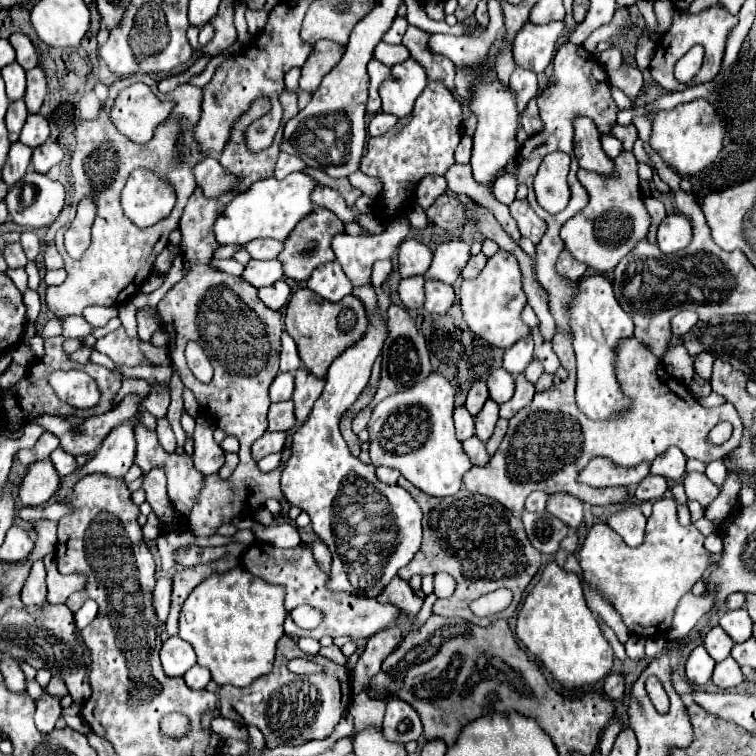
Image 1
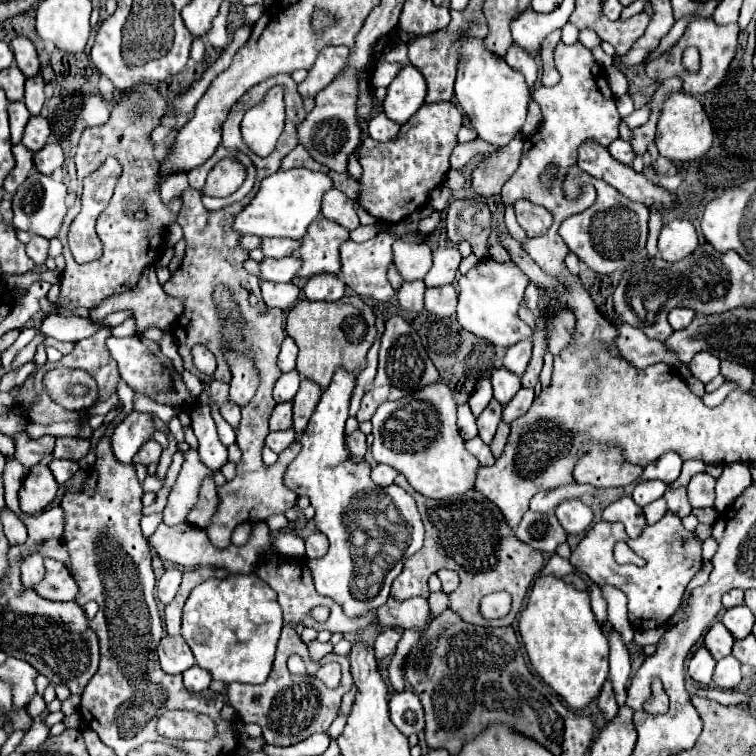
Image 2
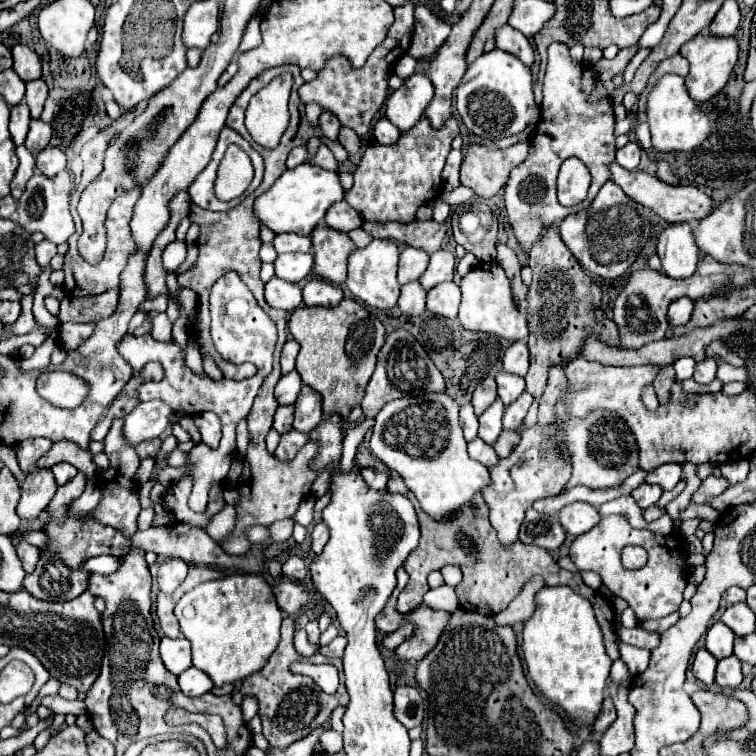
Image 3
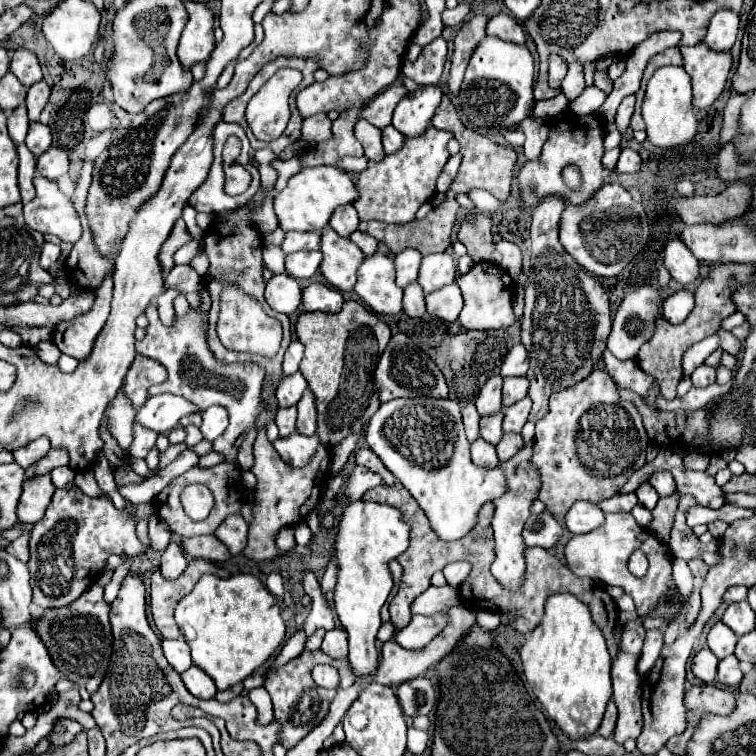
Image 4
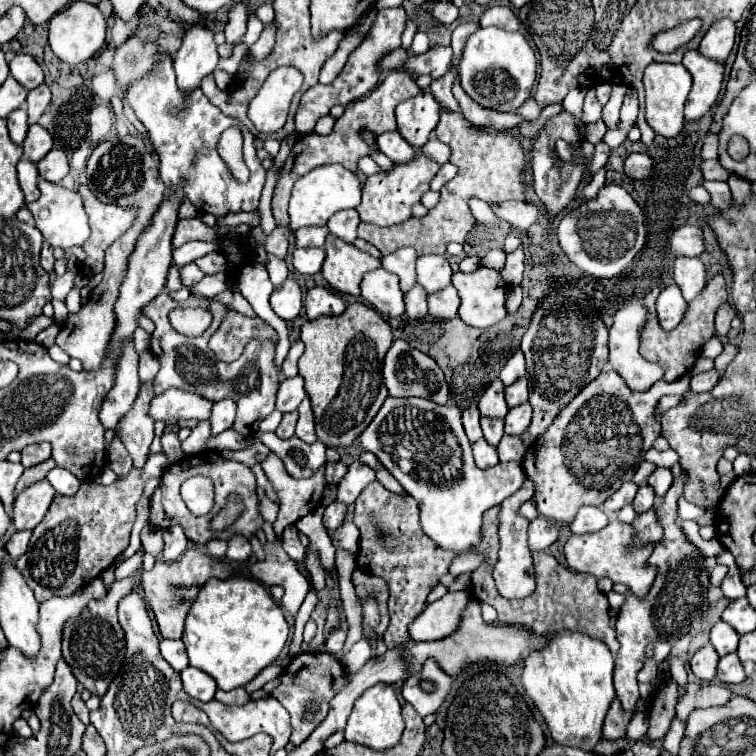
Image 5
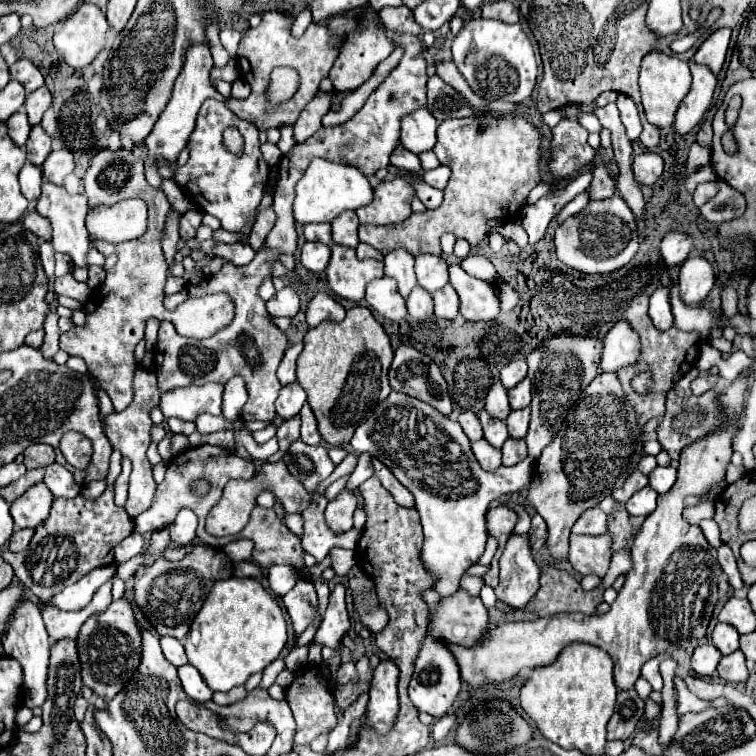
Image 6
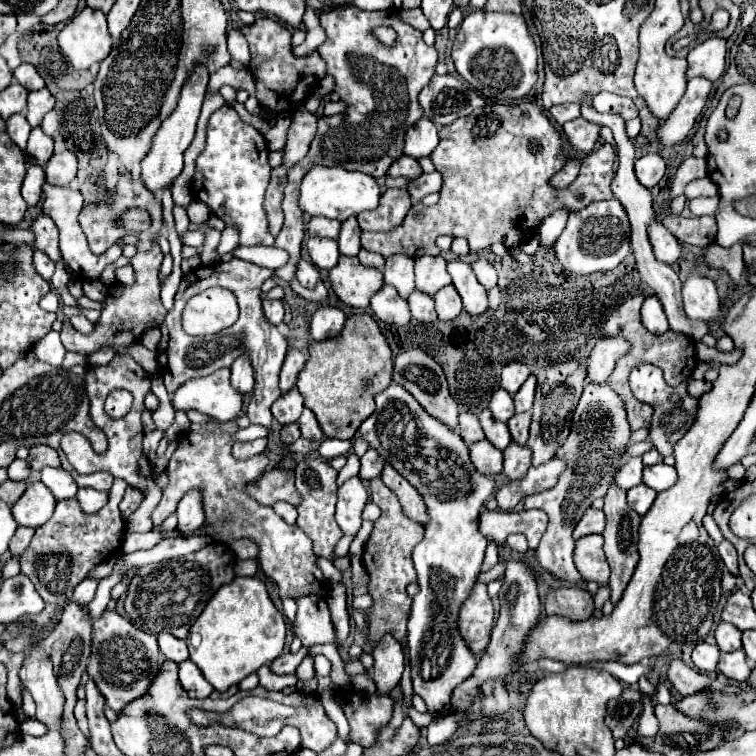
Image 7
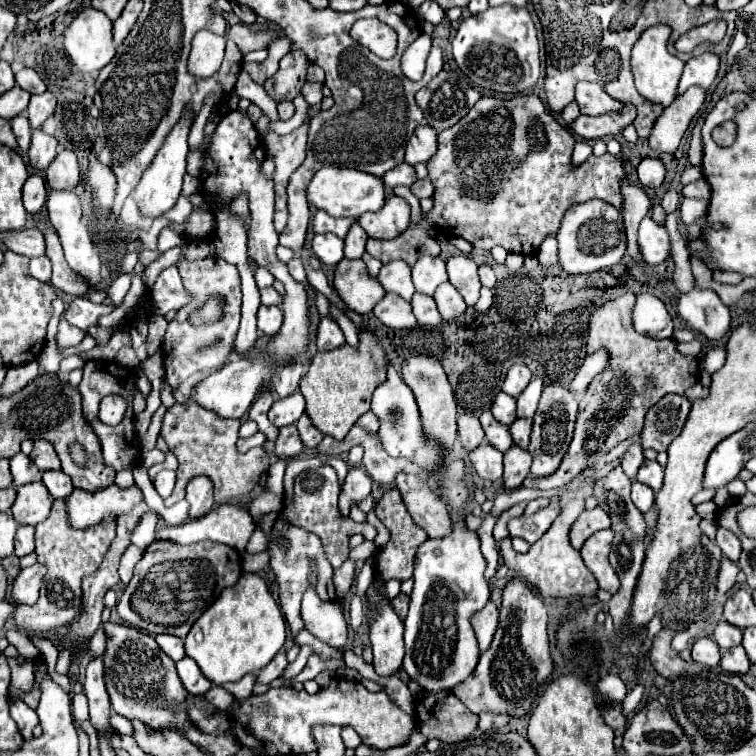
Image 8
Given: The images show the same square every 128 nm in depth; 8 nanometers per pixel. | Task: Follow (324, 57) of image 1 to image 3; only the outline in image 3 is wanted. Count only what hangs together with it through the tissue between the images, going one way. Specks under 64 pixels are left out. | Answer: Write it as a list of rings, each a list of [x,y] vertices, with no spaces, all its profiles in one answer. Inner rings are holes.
[[[408,2],[406,6],[394,10],[394,24],[392,24],[392,30],[388,30],[388,38],[368,56],[368,62],[364,64],[364,68],[356,70],[350,66],[350,62],[346,58],[340,58],[340,56],[328,58],[328,62],[318,72],[318,76],[312,82],[304,82],[298,88],[302,102],[320,104],[324,110],[330,110],[332,114],[336,114],[340,118],[340,122],[344,126],[352,128],[358,136],[366,136],[374,116],[378,114],[378,110],[382,108],[382,104],[388,96],[386,82],[392,72],[392,66],[402,54],[406,54],[406,50],[410,46],[412,26],[414,26],[414,10],[412,10],[412,4]],[[396,54],[398,54],[398,58],[396,58]]]

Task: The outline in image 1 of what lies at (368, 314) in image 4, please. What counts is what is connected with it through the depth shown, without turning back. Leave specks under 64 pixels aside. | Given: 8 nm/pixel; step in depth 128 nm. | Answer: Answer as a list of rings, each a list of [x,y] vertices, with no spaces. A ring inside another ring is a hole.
[[[300,288],[290,296],[284,314],[286,332],[294,338],[300,350],[300,358],[304,366],[318,378],[324,378],[328,366],[334,362],[338,354],[342,354],[350,344],[354,344],[366,330],[366,310],[364,306],[350,294],[342,302],[328,302],[308,288]]]

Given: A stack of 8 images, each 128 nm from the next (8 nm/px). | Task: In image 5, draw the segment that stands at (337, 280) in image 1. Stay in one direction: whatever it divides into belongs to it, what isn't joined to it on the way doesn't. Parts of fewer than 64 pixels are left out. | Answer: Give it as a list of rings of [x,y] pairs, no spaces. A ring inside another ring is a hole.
[[[314,286],[306,294],[304,308],[306,308],[306,316],[310,320],[314,320],[318,316],[338,316],[338,314],[344,312],[346,304],[344,304],[344,300],[338,294],[330,292],[326,288]]]

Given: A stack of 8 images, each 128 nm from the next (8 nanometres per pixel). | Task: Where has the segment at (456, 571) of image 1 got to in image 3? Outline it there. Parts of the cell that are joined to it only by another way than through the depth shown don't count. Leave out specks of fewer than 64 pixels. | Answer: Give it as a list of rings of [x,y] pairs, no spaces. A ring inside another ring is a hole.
[[[392,474],[392,480],[388,482],[388,490],[390,490],[390,492],[400,492],[400,494],[404,494],[406,498],[414,500],[414,494],[412,494],[412,492],[406,488],[404,480],[400,478],[400,474]],[[476,494],[468,506],[462,506],[460,510],[456,510],[440,520],[432,518],[430,514],[424,514],[424,510],[418,506],[418,502],[414,502],[414,508],[416,508],[416,514],[420,520],[422,538],[420,538],[418,548],[404,562],[404,570],[410,574],[410,580],[398,596],[398,610],[410,612],[412,608],[416,608],[422,602],[422,596],[430,589],[427,582],[428,575],[433,571],[440,570],[446,564],[460,566],[460,570],[464,574],[462,582],[456,588],[460,608],[472,610],[478,614],[488,614],[488,616],[496,616],[498,612],[502,612],[520,594],[526,580],[532,578],[534,574],[540,574],[546,580],[546,586],[566,584],[576,594],[590,600],[590,604],[594,606],[600,630],[604,634],[604,644],[606,644],[608,656],[612,660],[620,658],[620,652],[618,652],[618,646],[614,640],[614,608],[612,608],[612,604],[606,602],[602,596],[598,598],[598,592],[588,588],[582,582],[580,574],[562,570],[544,548],[526,545],[520,541],[516,541],[509,548],[502,546],[498,542],[496,530],[492,528],[490,520],[488,520],[488,506],[486,506],[482,494]]]

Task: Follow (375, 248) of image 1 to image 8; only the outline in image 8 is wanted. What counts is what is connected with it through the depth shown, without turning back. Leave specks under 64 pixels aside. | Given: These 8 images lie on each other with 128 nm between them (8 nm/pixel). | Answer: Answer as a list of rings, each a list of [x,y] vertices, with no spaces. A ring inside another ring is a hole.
[[[386,294],[376,306],[374,306],[374,316],[390,328],[412,328],[416,326],[416,318],[412,314],[412,306],[396,296],[396,294]]]

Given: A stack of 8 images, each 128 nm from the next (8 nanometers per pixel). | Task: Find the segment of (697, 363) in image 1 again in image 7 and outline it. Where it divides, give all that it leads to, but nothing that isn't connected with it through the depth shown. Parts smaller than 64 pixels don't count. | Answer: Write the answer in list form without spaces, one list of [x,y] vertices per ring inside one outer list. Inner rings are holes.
[[[692,380],[692,382],[688,384],[688,394],[694,396],[694,398],[700,398],[700,396],[706,394],[710,388],[712,388],[712,382],[706,382],[706,380]]]

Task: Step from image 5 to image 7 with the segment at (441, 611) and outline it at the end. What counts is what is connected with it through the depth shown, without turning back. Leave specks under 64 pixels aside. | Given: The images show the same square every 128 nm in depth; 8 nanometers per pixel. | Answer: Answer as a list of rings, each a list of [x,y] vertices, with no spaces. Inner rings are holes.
[[[476,582],[464,606],[460,606],[458,614],[458,630],[472,654],[484,652],[490,642],[490,632],[494,628],[494,606],[486,594],[486,584]]]

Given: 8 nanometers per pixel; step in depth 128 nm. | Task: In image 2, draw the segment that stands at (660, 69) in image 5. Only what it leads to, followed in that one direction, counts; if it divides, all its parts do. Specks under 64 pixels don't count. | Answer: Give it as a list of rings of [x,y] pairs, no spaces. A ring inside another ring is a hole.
[[[674,92],[662,108],[660,120],[658,120],[658,130],[656,130],[656,146],[660,156],[672,160],[672,162],[690,162],[700,156],[704,156],[712,148],[714,140],[714,128],[710,118],[706,116],[702,104],[684,92]]]

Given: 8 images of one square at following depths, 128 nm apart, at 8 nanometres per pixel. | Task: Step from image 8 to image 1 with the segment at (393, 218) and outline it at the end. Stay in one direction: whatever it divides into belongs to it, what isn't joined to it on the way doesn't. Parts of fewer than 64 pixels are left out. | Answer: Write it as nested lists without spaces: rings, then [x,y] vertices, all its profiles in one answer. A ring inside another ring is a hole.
[[[428,82],[424,92],[418,96],[414,110],[396,122],[396,126],[384,134],[370,138],[366,154],[362,156],[360,170],[368,176],[382,180],[382,206],[388,216],[404,210],[406,202],[412,200],[416,184],[426,174],[444,174],[454,164],[454,148],[462,138],[462,108],[454,94],[444,82]]]

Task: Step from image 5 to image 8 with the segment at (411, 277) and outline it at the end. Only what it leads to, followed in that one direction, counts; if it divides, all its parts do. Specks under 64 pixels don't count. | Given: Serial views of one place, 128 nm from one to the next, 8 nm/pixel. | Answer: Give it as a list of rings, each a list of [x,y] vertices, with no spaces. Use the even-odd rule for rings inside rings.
[[[392,260],[392,262],[382,266],[378,280],[380,280],[380,284],[384,286],[386,292],[394,292],[408,302],[412,300],[414,284],[412,284],[412,278],[410,278],[410,264],[402,262],[402,260]]]

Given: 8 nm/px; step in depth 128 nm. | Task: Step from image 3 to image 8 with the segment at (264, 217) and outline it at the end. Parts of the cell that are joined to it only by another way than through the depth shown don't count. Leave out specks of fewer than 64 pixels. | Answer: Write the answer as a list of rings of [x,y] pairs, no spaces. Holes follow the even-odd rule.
[[[324,166],[320,168],[314,178],[310,180],[306,188],[308,204],[332,214],[334,218],[358,218],[364,212],[378,212],[384,206],[384,184],[380,178],[352,170],[352,168],[336,168],[336,166]]]

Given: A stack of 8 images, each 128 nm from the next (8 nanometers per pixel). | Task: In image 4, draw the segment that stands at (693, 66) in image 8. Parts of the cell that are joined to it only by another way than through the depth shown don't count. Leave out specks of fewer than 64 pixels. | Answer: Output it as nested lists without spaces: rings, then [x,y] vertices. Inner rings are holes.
[[[718,10],[708,26],[704,42],[712,50],[730,50],[738,34],[738,14],[734,10]]]

